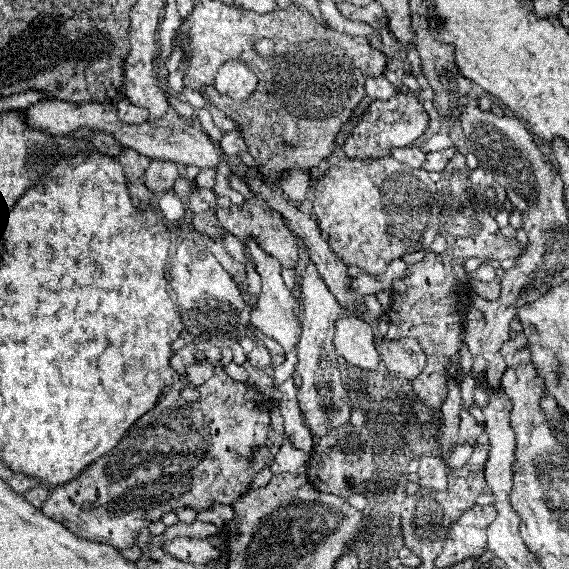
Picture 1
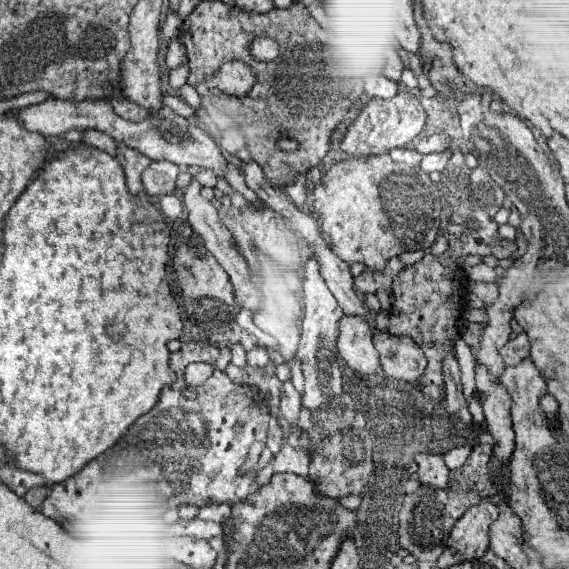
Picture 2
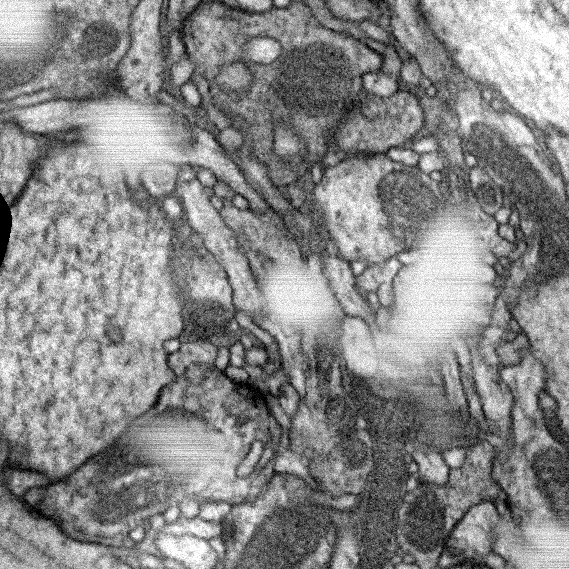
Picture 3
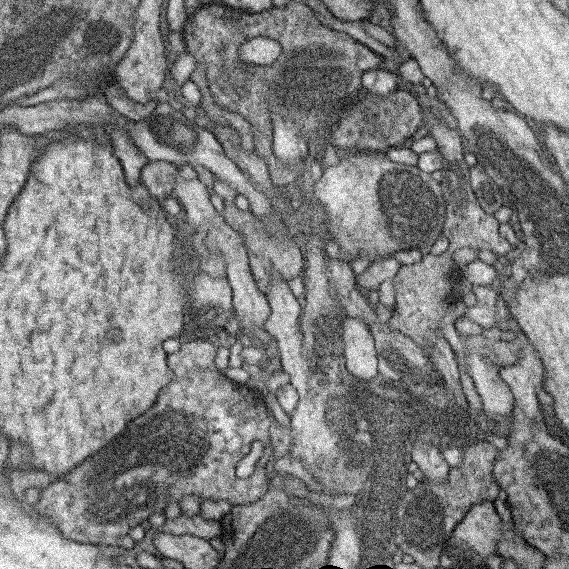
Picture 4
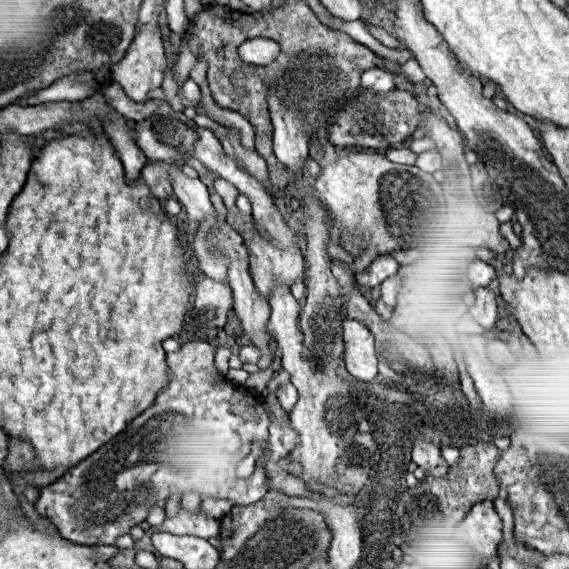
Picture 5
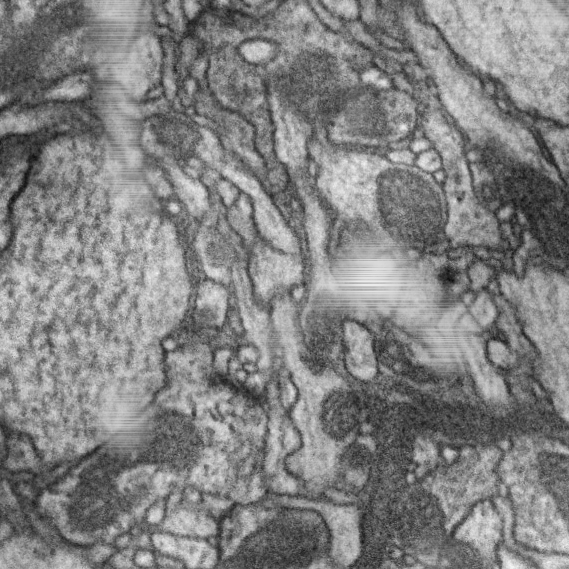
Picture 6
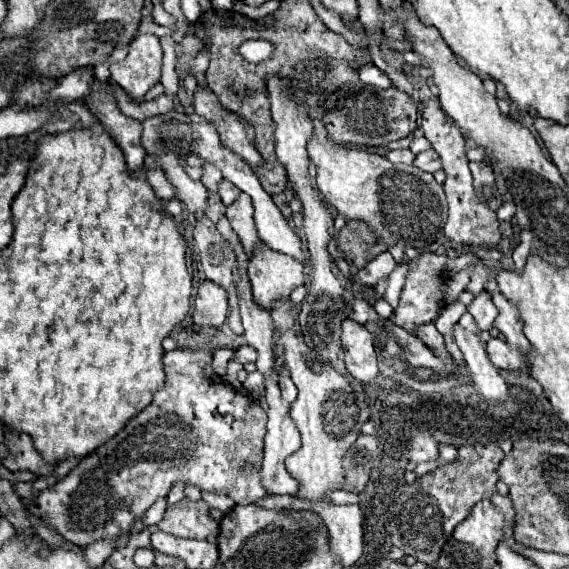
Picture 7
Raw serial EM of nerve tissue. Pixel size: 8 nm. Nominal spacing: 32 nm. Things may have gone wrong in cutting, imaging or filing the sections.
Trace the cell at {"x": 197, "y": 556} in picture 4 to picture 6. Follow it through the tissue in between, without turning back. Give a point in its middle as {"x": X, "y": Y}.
{"x": 198, "y": 555}

